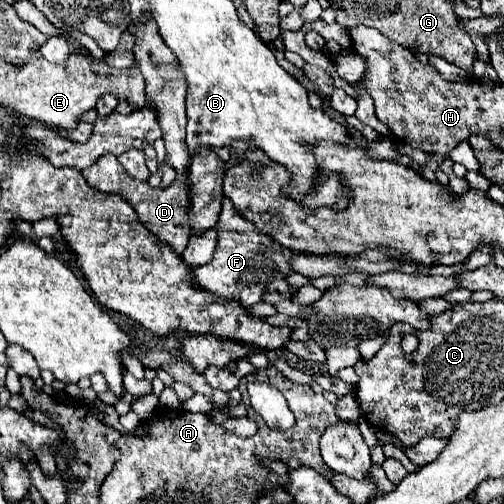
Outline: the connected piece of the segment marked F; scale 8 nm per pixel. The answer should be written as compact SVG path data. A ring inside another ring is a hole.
M230 199L222 201L222 213L216 223L216 231L218 231L218 247L214 259L208 265L196 267L194 271L200 287L226 299L238 299L240 303L244 303L244 307L250 307L262 301L270 281L278 277L286 277L292 271L290 259L296 253L286 247L280 247L268 235L256 231L256 227L244 217L232 215Z

